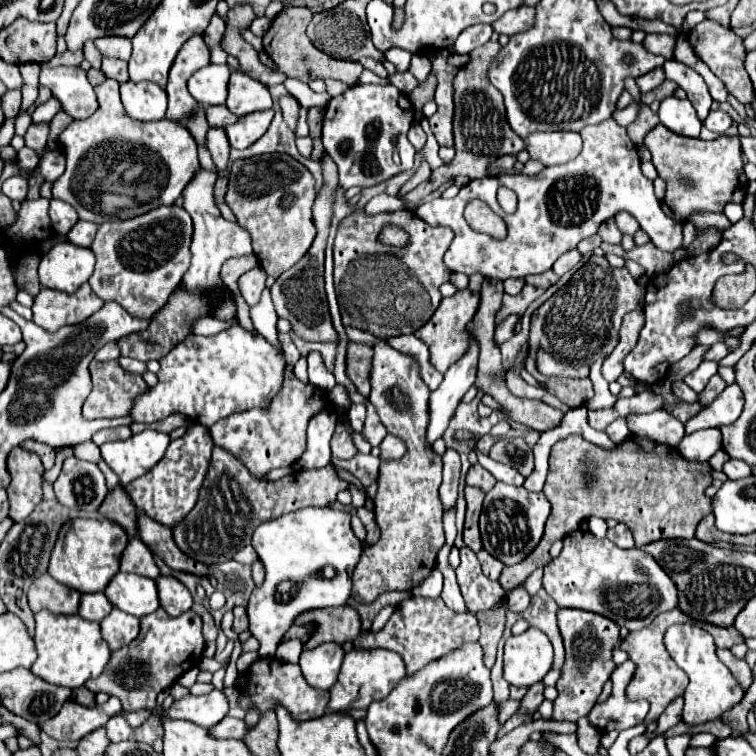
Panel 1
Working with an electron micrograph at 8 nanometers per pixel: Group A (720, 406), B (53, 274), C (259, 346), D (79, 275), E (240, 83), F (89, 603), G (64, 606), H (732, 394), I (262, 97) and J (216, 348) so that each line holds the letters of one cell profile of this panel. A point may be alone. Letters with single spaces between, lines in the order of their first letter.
A H
B D
C J
E I
F
G

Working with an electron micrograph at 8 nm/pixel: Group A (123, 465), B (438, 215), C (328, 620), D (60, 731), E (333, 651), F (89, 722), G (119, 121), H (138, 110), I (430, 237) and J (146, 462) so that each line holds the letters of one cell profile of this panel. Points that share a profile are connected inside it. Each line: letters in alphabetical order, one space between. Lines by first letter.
A J
B
C
D F
E
G
H
I

